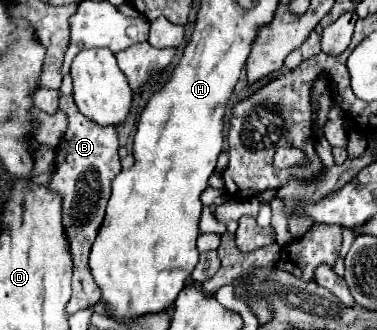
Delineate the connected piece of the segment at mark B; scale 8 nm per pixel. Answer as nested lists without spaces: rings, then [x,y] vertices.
[[[60,96],[60,110],[68,114],[68,132],[56,150],[56,174],[50,182],[52,190],[60,190],[62,206],[64,206],[64,228],[70,240],[70,252],[74,260],[74,276],[72,276],[72,298],[68,302],[68,314],[78,312],[80,308],[90,308],[100,300],[100,290],[96,288],[88,254],[100,222],[104,218],[106,202],[110,198],[110,184],[120,174],[120,158],[118,158],[118,138],[116,128],[96,128],[92,120],[80,116],[74,96]]]

